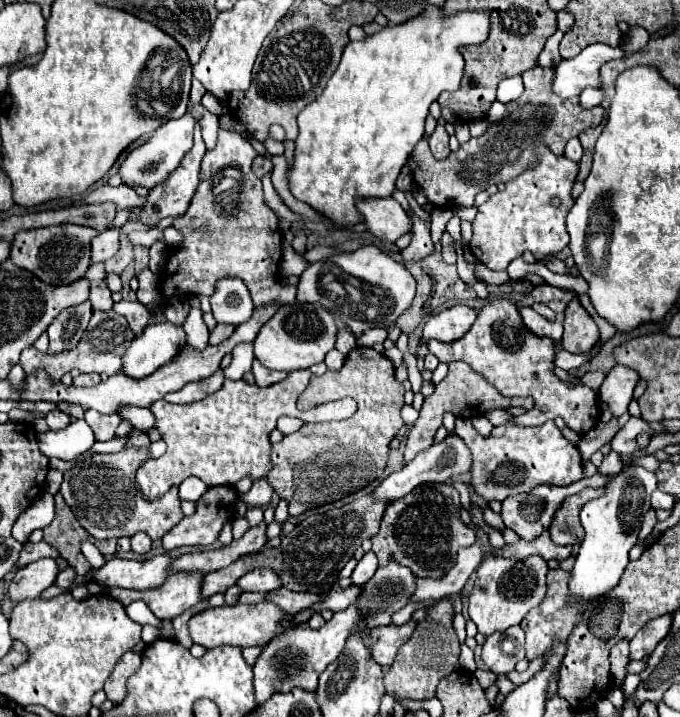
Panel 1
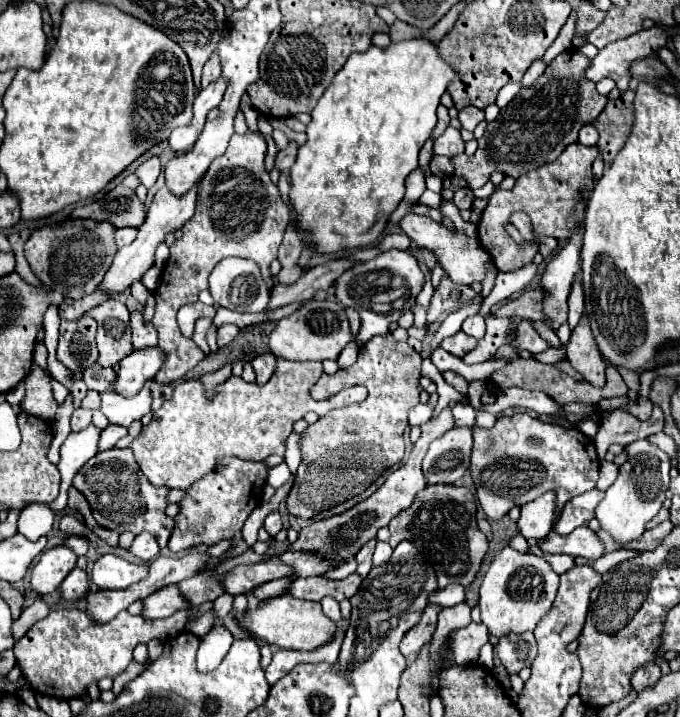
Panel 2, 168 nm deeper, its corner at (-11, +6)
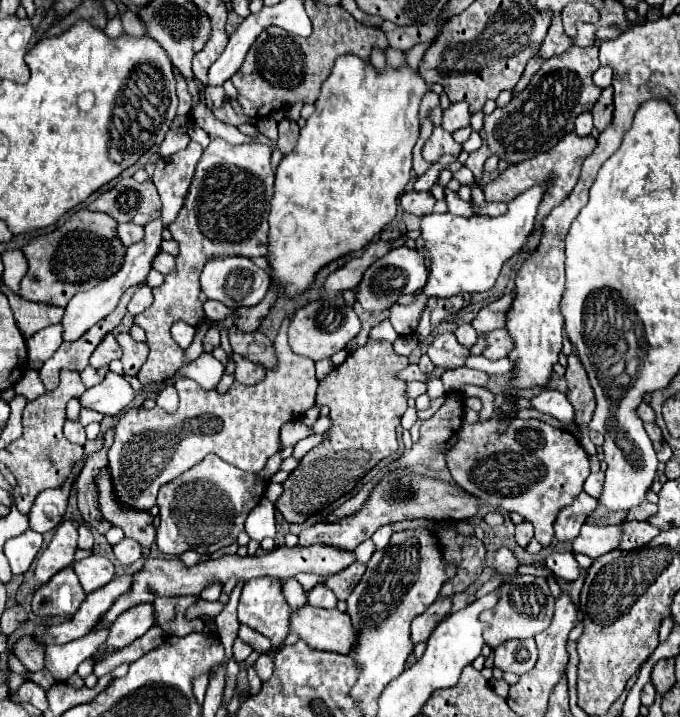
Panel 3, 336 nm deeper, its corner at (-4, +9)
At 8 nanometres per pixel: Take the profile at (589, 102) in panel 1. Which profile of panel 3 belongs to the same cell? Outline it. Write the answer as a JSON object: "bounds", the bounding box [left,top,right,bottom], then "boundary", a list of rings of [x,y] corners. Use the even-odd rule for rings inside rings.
{"bounds":[594,66,614,88],"boundary":[[[602,66],[602,68],[598,68],[596,72],[594,72],[594,84],[598,86],[598,88],[608,88],[610,84],[612,84],[612,76],[614,76],[614,72],[612,72],[612,68],[606,68],[606,66]]]}

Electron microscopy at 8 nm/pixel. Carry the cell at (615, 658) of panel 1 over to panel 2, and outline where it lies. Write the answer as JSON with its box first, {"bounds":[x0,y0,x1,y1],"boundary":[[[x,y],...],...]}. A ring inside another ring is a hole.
{"bounds":[631,663,661,691],"boundary":[[[647,663],[645,667],[637,669],[633,673],[633,679],[631,679],[631,685],[635,691],[643,691],[643,687],[653,687],[661,677],[661,671],[655,663]]]}

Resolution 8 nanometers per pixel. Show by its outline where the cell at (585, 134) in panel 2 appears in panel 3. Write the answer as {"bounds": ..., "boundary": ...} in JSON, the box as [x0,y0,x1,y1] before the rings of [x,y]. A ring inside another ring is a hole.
{"bounds":[576,112,592,136],"boundary":[[[582,112],[576,118],[576,134],[578,136],[588,136],[592,132],[592,114],[590,112]]]}

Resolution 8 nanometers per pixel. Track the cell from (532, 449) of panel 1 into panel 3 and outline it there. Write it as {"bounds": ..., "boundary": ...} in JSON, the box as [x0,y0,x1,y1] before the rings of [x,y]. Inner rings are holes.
{"bounds":[446,418,590,546],"boundary":[[[494,418],[478,424],[462,424],[458,430],[460,440],[446,456],[448,470],[456,484],[482,504],[518,512],[530,520],[536,530],[536,540],[548,546],[560,508],[574,502],[590,474],[588,454],[572,432],[554,428],[542,420],[512,418],[504,432],[500,432],[498,426]]]}

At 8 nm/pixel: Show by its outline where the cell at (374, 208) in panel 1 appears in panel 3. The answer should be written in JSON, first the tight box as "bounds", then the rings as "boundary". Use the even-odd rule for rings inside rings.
{"bounds":[390,186,544,336],"boundary":[[[534,186],[520,194],[516,200],[508,204],[508,212],[498,216],[498,218],[482,218],[482,216],[472,216],[472,218],[462,218],[454,216],[450,212],[446,214],[428,214],[420,218],[420,232],[426,242],[426,250],[430,254],[430,276],[426,288],[416,296],[416,300],[410,306],[398,306],[394,304],[390,308],[390,322],[394,330],[400,336],[414,334],[420,312],[426,306],[430,296],[454,296],[454,294],[464,294],[464,292],[486,292],[494,286],[502,264],[512,258],[516,252],[520,252],[528,236],[534,230],[534,216],[536,208],[542,200],[544,188]]]}

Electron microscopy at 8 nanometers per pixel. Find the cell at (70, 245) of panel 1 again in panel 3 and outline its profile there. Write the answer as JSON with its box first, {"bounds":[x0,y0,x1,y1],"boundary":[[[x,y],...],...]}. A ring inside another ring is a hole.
{"bounds":[18,210,124,306],"boundary":[[[78,210],[64,222],[64,226],[48,234],[32,236],[22,246],[22,252],[28,260],[28,272],[20,282],[18,294],[24,300],[66,306],[76,292],[96,286],[120,268],[124,246],[116,236],[116,222],[108,214]]]}

